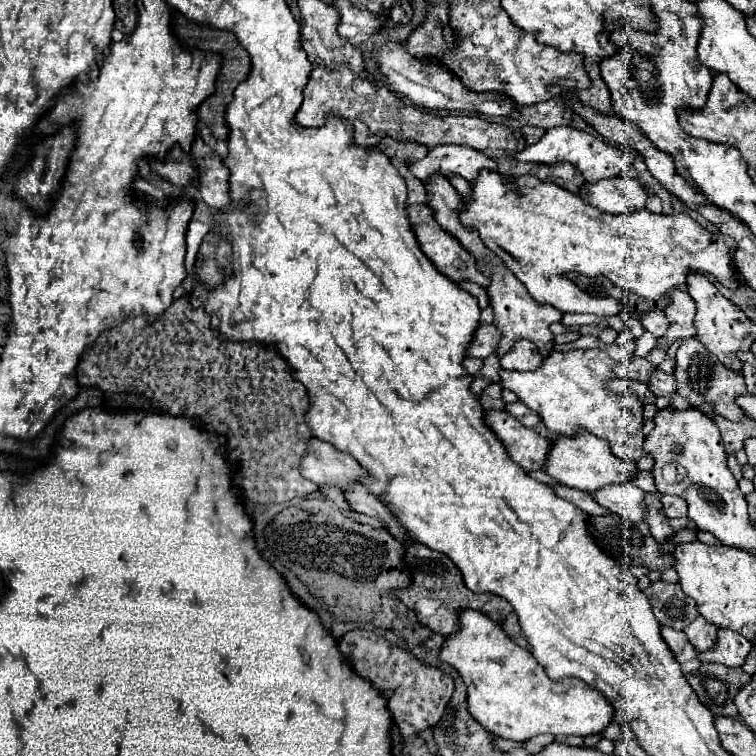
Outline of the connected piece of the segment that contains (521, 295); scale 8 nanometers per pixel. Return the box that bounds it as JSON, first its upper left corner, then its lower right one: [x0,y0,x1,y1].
[486,254,562,356]

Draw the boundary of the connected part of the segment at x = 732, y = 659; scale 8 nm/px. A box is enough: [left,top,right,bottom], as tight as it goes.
[698,628,750,666]

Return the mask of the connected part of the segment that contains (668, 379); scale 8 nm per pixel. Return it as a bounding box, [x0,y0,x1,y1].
[648,370,674,396]

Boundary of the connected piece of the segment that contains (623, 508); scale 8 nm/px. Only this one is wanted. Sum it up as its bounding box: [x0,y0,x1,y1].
[590,482,644,520]

